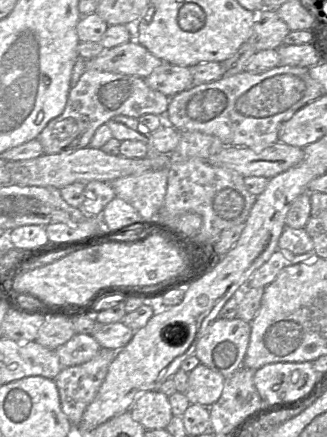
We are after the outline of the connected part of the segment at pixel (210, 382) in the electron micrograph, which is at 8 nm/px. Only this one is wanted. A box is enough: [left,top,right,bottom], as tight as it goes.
[185,363,226,406]

